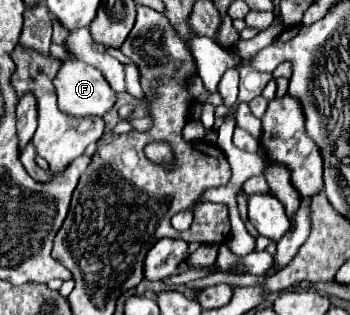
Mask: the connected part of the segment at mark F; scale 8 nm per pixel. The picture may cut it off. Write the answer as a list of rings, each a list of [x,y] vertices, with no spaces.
[[[63,60],[57,76],[53,78],[53,86],[57,90],[61,112],[69,116],[103,116],[115,102],[115,92],[109,88],[103,74],[81,60]]]

